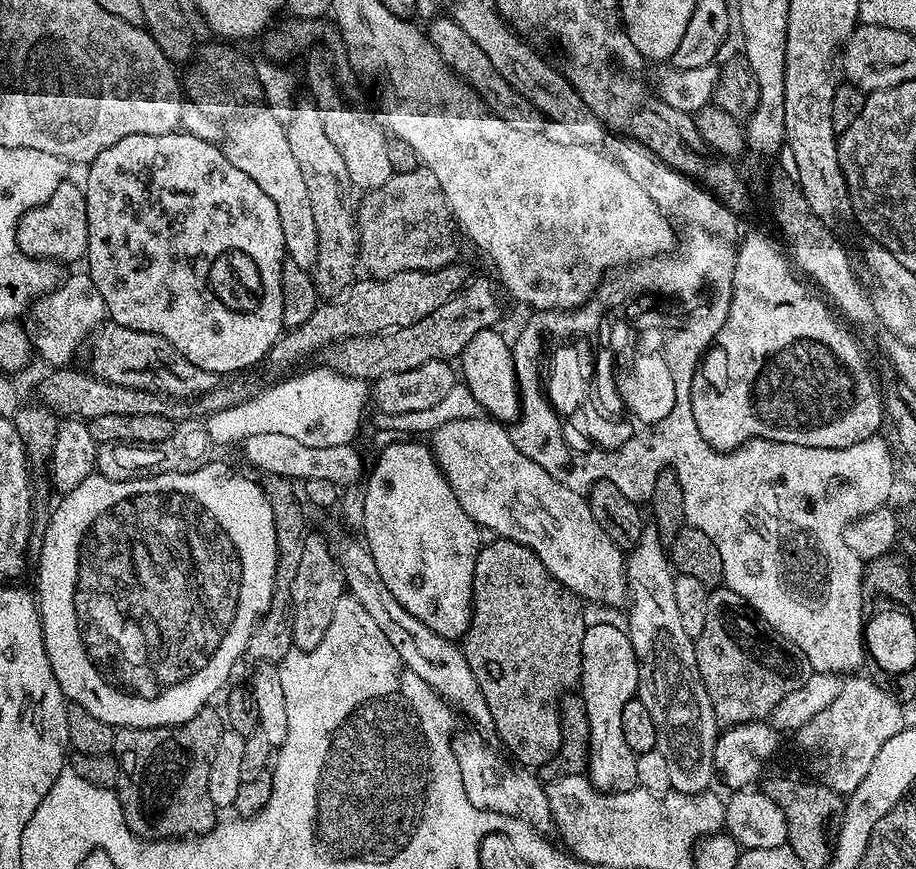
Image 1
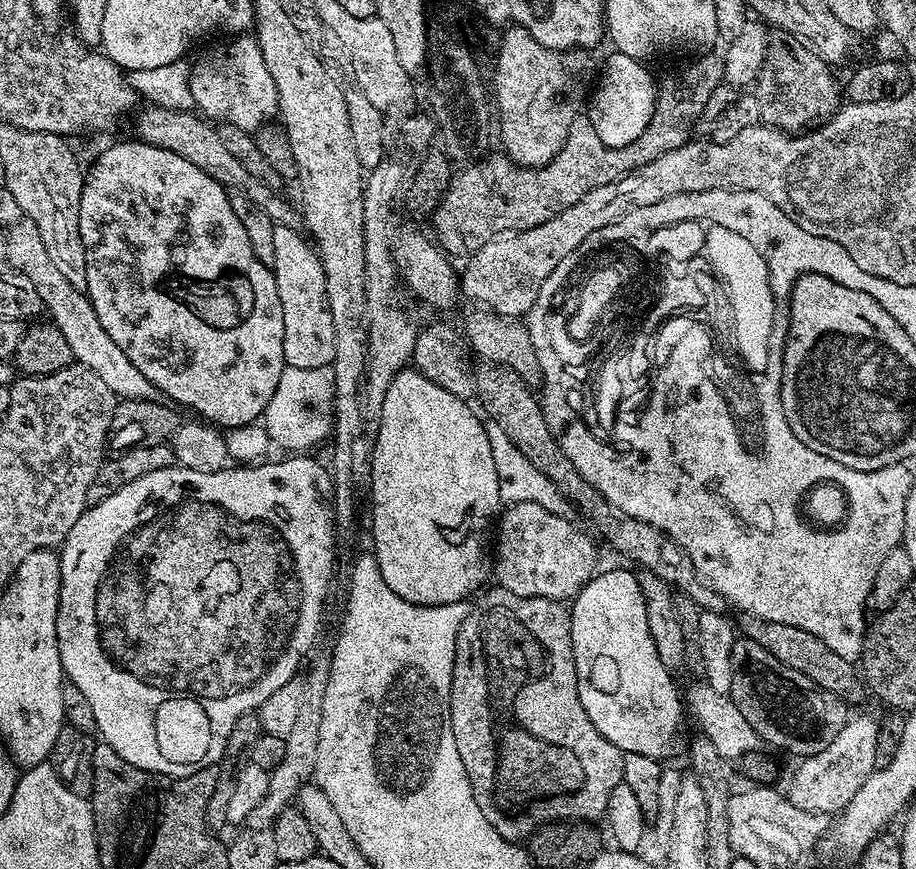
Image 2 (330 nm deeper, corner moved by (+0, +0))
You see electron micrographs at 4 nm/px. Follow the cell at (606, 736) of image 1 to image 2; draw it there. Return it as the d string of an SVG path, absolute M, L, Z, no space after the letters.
M612 568L609 572L597 571L571 601L570 615L574 666L578 674L578 698L582 698L582 706L590 722L594 722L598 734L614 742L614 746L618 746L625 754L646 754L664 762L683 757L690 746L686 734L688 718L685 713L680 714L684 702L681 697L676 698L673 673L662 666L662 658L658 658L658 650L654 650L654 638L650 638L646 602L638 586L637 573L627 572L624 568Z

